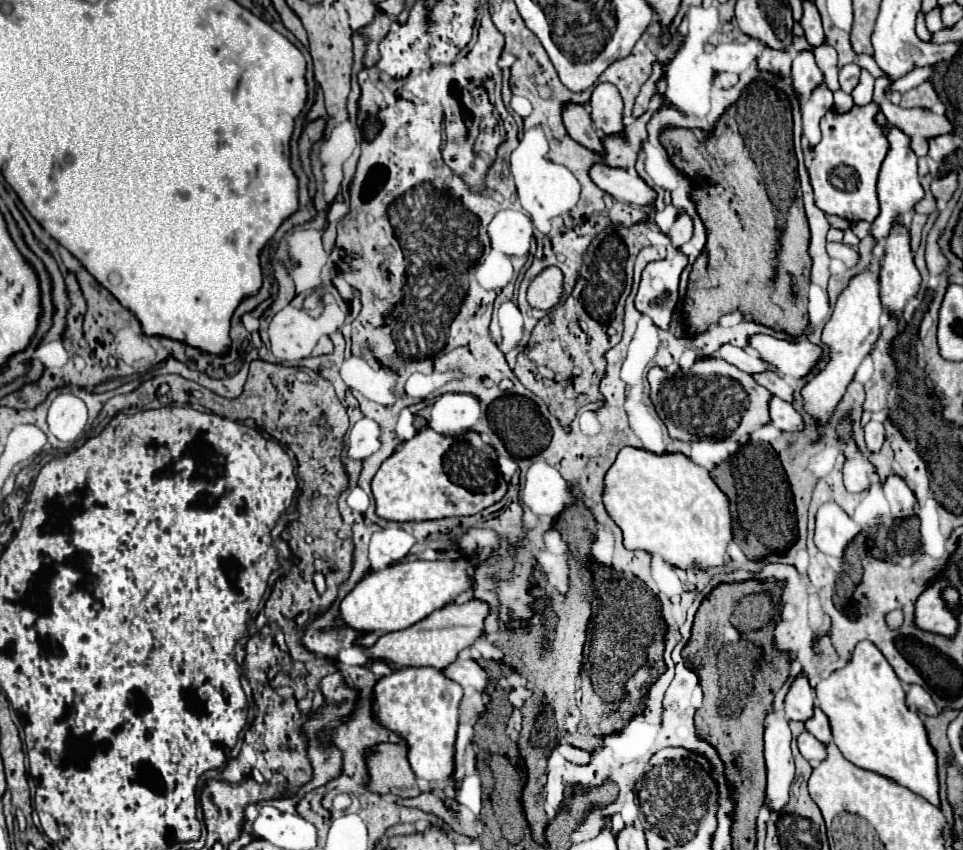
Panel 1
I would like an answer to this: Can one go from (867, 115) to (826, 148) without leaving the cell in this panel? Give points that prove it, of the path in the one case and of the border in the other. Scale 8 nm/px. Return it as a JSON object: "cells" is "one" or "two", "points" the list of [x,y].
{"cells":"one","points":[[858,138]]}

